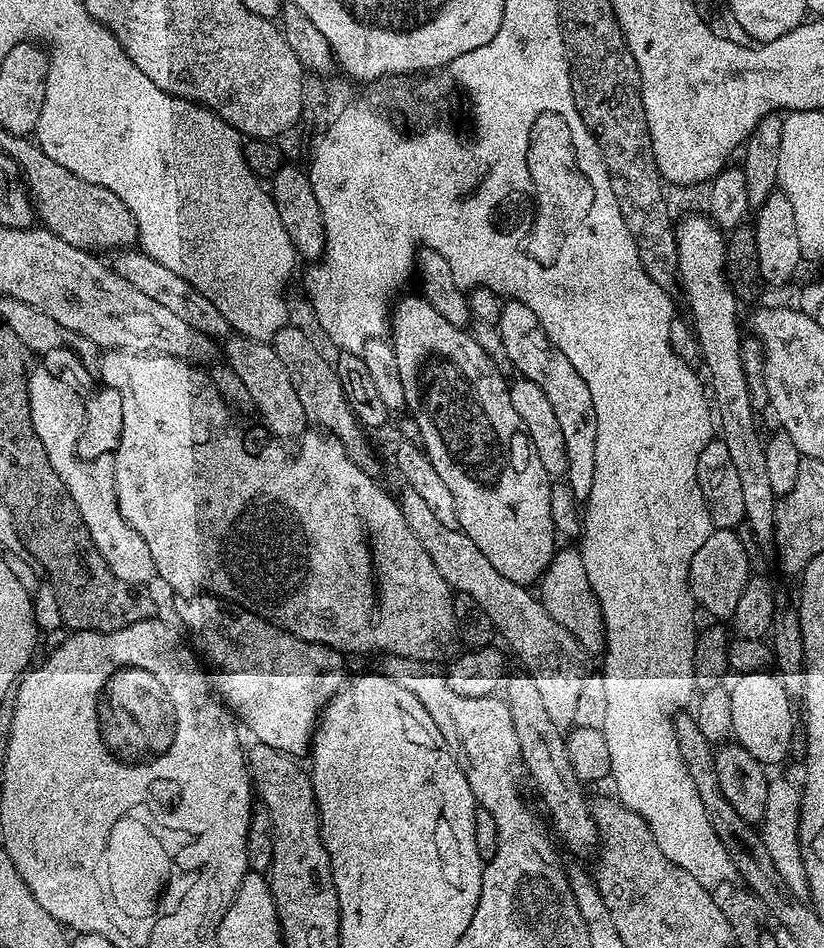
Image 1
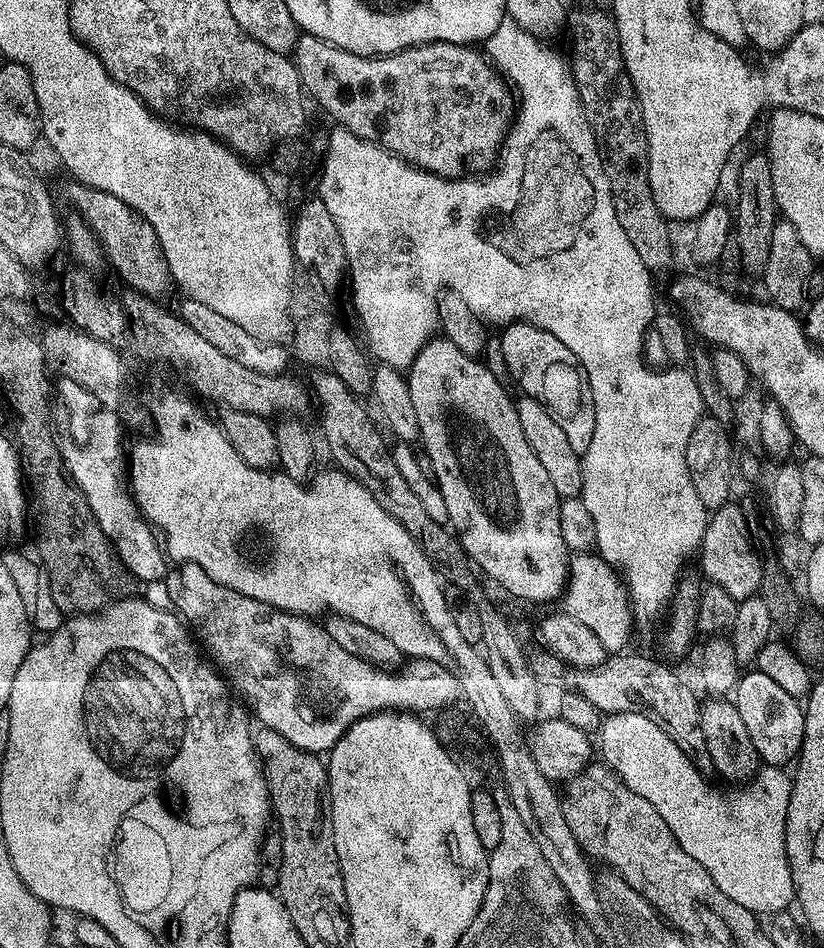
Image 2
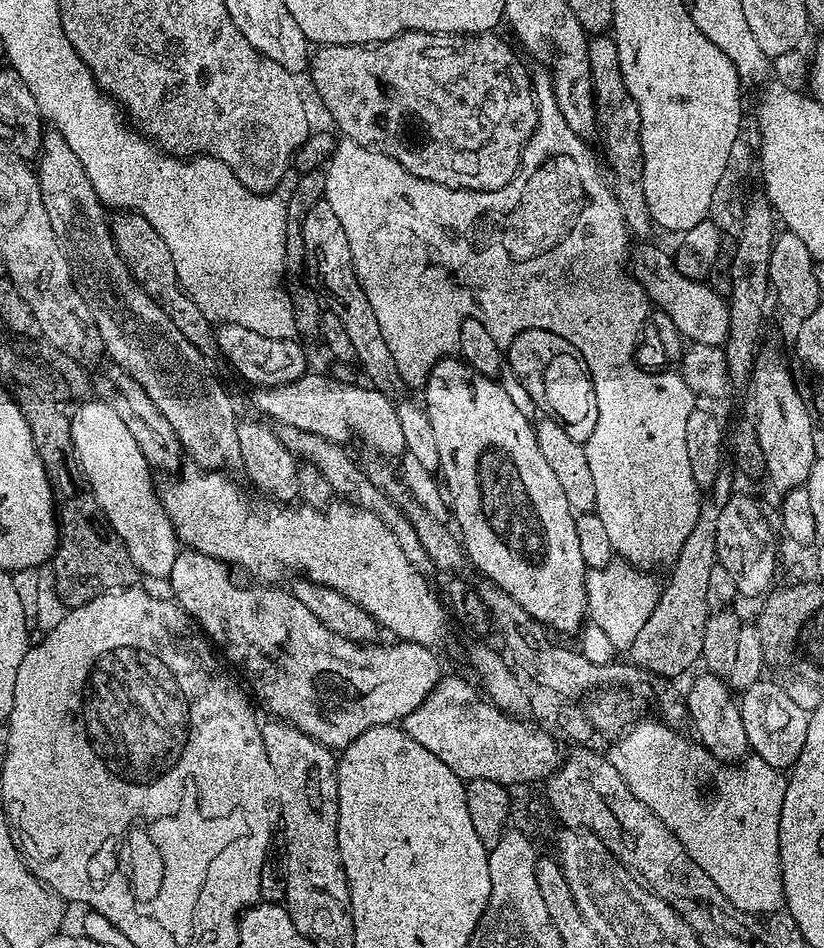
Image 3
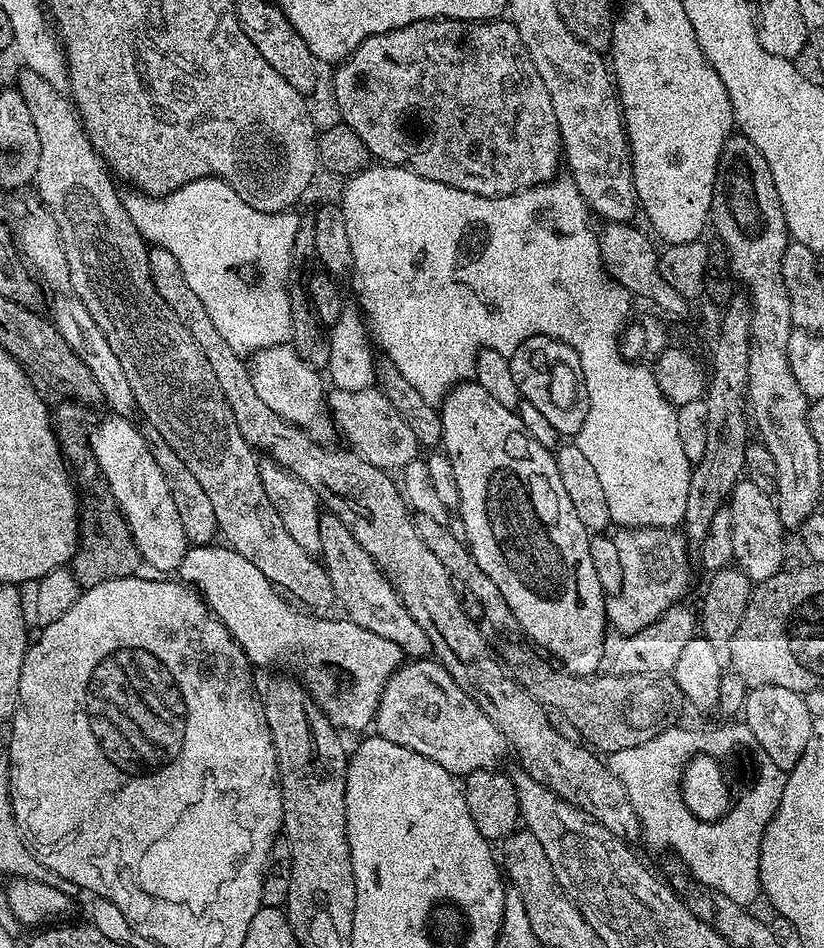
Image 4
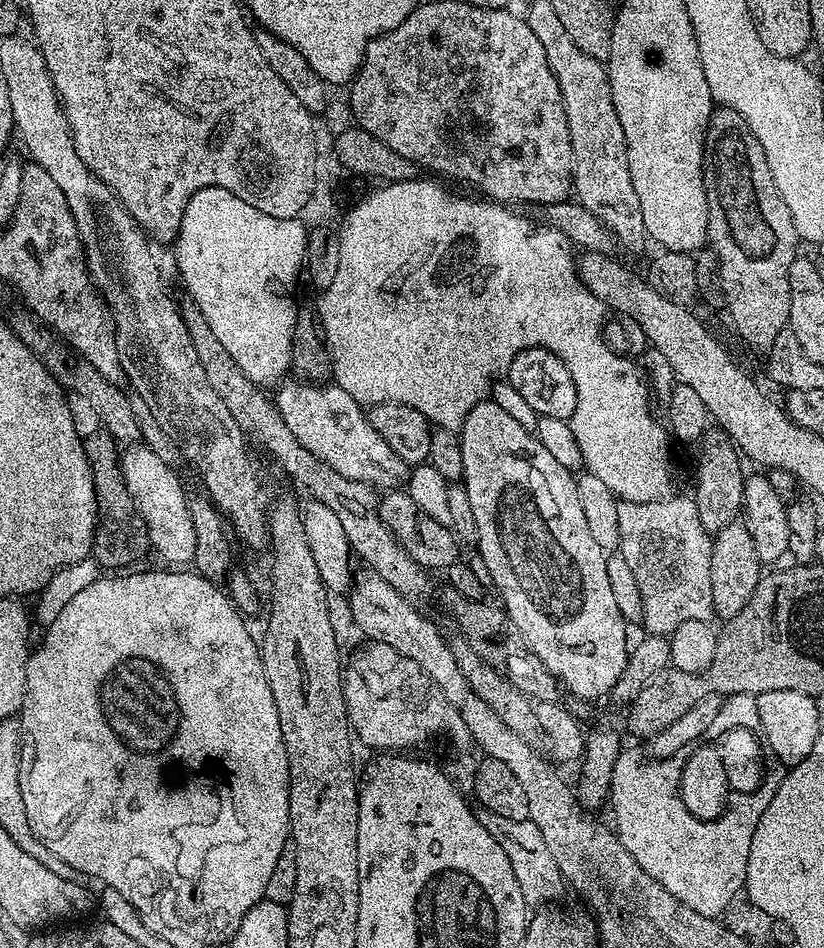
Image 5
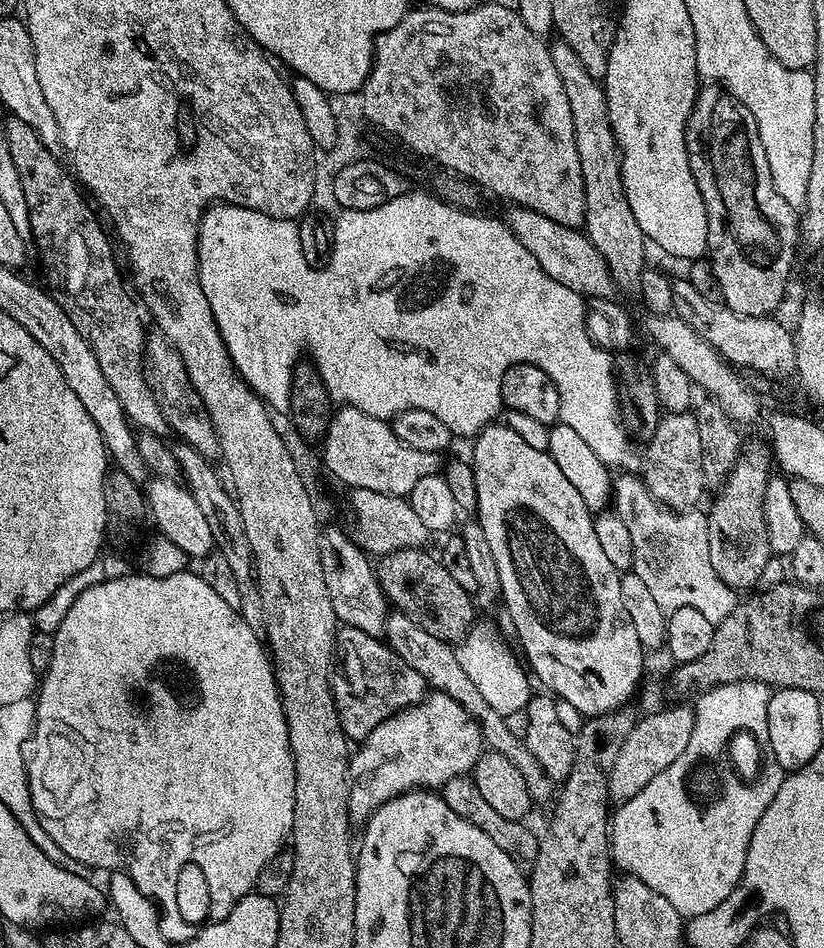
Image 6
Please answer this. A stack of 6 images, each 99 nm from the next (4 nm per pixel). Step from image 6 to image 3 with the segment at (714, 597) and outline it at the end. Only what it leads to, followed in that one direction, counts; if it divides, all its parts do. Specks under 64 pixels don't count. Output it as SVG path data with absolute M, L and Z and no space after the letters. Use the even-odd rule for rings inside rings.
M617 559L604 568L589 568L586 578L587 619L606 633L617 650L626 650L638 638L638 630L646 626L646 618L654 614L654 606L660 597L661 585L647 571L626 560Z

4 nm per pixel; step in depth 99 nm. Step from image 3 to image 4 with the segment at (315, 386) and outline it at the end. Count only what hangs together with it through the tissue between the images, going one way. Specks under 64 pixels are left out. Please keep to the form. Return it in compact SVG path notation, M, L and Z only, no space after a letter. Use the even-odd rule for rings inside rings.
M379 387L354 390L336 388L327 393L328 411L336 425L339 435L348 439L347 447L361 456L370 466L385 470L403 470L411 460L417 459L421 451L419 442L414 438L414 430L406 426L406 418L394 410L390 398L386 398Z

